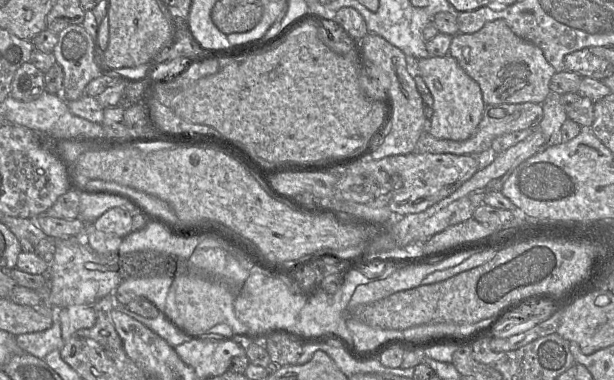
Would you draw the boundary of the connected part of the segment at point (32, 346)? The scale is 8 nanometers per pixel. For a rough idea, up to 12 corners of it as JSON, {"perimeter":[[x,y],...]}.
{"perimeter":[[56,318],[50,328],[18,335],[24,352],[44,359],[64,345]]}

